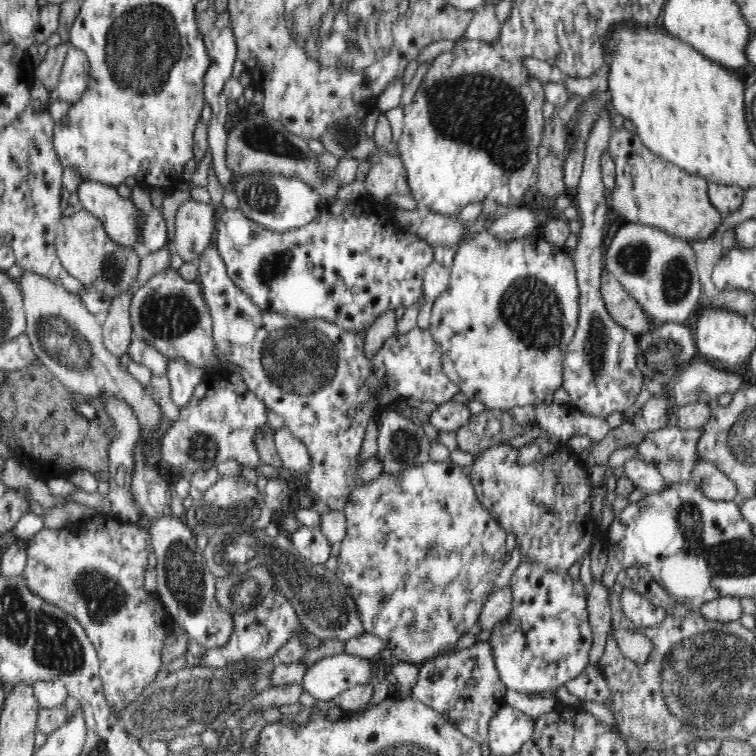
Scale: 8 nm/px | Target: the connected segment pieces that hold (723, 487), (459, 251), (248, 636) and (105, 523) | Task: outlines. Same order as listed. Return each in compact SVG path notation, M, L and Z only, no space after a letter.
M695 461L691 479L702 489L706 497L712 500L736 502L740 500L733 479L719 470L714 463Z
M483 230L480 233L474 234L474 236L468 236L468 238L464 238L462 242L460 242L460 246L457 246L454 262L452 262L451 276L449 280L449 286L446 290L444 290L443 294L440 294L434 304L433 310L431 311L431 322L429 327L429 332L432 334L434 341L437 343L439 350L442 352L442 370L446 373L446 376L450 378L454 384L458 385L458 389L462 394L465 394L468 397L468 400L478 400L482 402L487 410L499 409L499 410L510 410L514 408L514 406L534 406L535 408L539 406L539 404L543 403L544 398L548 396L548 394L553 394L555 390L558 390L562 386L563 381L563 359L566 348L570 345L570 342L574 339L575 332L577 330L577 323L579 320L579 287L577 284L577 275L575 272L575 266L573 259L567 255L563 246L558 246L551 244L548 242L544 236L538 235L535 238L521 238L515 239L511 242L506 242L500 239L496 239L493 234L490 234L489 231Z
M273 588L244 613L239 610L234 611L232 621L234 621L234 628L232 628L232 636L230 636L228 644L224 644L222 648L207 649L200 659L195 660L195 665L222 668L222 666L228 666L228 664L234 664L240 660L268 660L268 658L276 657L278 650L296 632L301 634L301 644L305 646L306 650L314 650L322 644L322 640L308 631L304 623L300 621L292 603L280 589Z
M97 512L85 522L74 522L74 526L66 525L61 529L49 529L44 527L39 532L32 535L29 540L26 540L25 547L26 555L28 555L28 562L26 562L26 567L24 567L22 575L26 581L26 586L46 602L65 610L66 613L76 618L78 623L84 627L84 631L86 631L86 635L88 635L90 642L95 646L97 657L99 658L99 677L103 682L107 703L110 705L110 708L113 709L116 716L121 719L124 708L129 708L134 703L135 698L158 677L156 674L162 665L160 651L164 646L166 635L174 628L174 622L171 616L165 611L157 595L146 591L146 588L144 588L144 574L146 574L146 570L148 570L148 555L153 551L150 533L144 531L144 528L138 524L119 521L112 513Z

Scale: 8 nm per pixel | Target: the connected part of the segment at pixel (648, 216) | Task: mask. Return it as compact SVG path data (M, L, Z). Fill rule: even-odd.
M624 127L612 131L608 153L615 162L615 185L608 192L608 202L630 223L660 227L665 233L687 239L704 241L722 224L724 214L710 201L708 184L700 175L690 174L674 163L656 156L644 146L635 131Z

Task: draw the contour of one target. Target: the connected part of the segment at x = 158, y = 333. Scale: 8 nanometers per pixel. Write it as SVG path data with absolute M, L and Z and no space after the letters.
M168 268L142 286L130 304L133 334L170 360L183 360L205 369L214 357L212 315L204 300L202 288L195 280L183 280L178 271Z

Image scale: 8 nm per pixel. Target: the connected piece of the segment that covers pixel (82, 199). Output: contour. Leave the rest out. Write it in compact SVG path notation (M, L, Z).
M84 179L77 188L80 206L102 221L110 239L122 247L142 250L137 230L137 206L134 206L130 198L118 195L116 189L98 181Z

